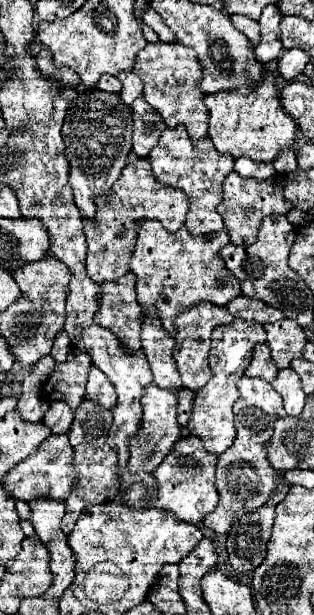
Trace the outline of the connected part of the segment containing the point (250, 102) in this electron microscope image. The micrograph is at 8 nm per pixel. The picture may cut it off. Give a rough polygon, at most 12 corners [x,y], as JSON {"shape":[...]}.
{"shape":[[274,72],[208,94],[218,152],[274,162],[296,122]]}

